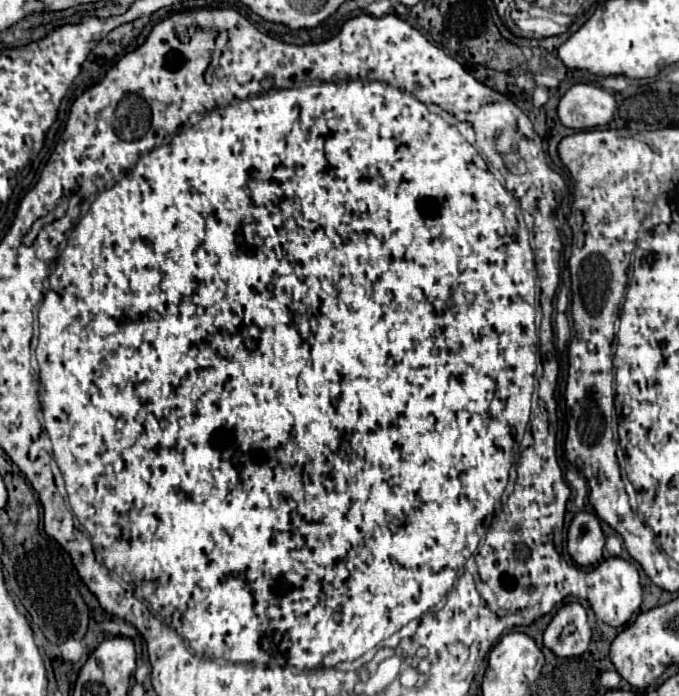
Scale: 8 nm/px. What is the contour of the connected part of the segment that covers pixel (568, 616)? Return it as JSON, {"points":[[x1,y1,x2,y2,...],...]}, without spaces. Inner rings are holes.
{"points":[[578,602,564,604,544,632,544,646,556,656,580,656,586,652,592,638,592,630,586,618,586,610]]}

